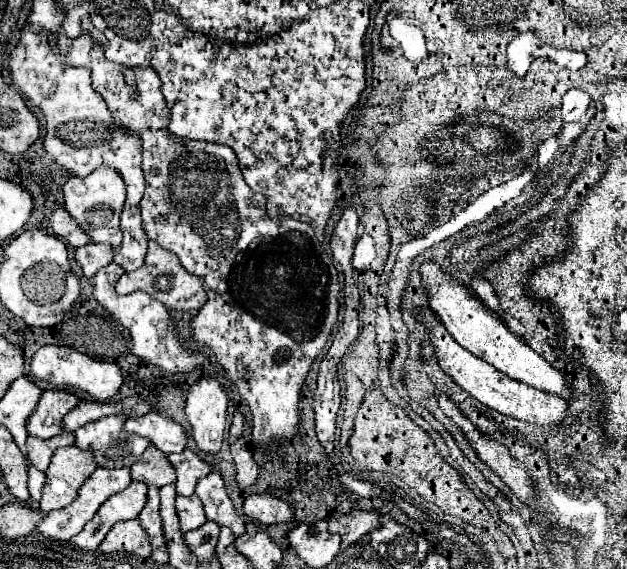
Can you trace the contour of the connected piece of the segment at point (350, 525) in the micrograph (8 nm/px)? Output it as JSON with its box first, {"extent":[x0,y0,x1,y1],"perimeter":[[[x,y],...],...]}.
{"extent":[329,510,379,550],"perimeter":[[[351,510],[347,514],[335,514],[329,520],[329,532],[341,534],[341,550],[345,550],[349,544],[357,542],[361,536],[371,532],[379,526],[379,512],[377,510]]]}

